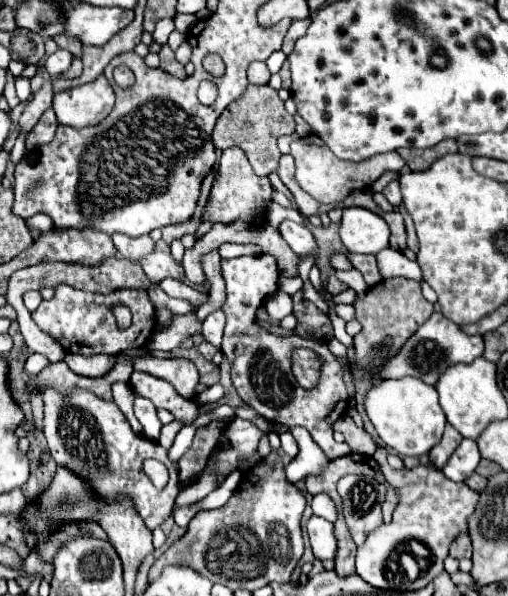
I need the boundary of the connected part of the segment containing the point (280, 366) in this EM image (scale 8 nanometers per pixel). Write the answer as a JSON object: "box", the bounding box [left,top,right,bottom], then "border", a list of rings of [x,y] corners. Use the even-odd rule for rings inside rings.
{"box":[221,255,351,459],"border":[[[271,255],[222,259],[221,271],[227,285],[225,287],[227,299],[221,307],[227,317],[221,351],[231,363],[231,379],[239,397],[247,405],[251,405],[261,417],[265,417],[267,421],[275,425],[305,427],[329,459],[337,459],[351,453],[347,443],[335,443],[333,439],[333,423],[343,415],[349,403],[349,397],[341,379],[341,363],[329,353],[327,343],[323,339],[303,339],[295,333],[289,337],[275,337],[273,333],[257,325],[257,319],[255,319],[257,309],[263,305],[263,301],[269,295],[277,291],[277,281],[279,281],[277,261]],[[295,347],[317,351],[321,359],[319,383],[309,391],[303,389],[291,373],[291,349]],[[333,413],[337,415],[335,419],[333,419]]]}

